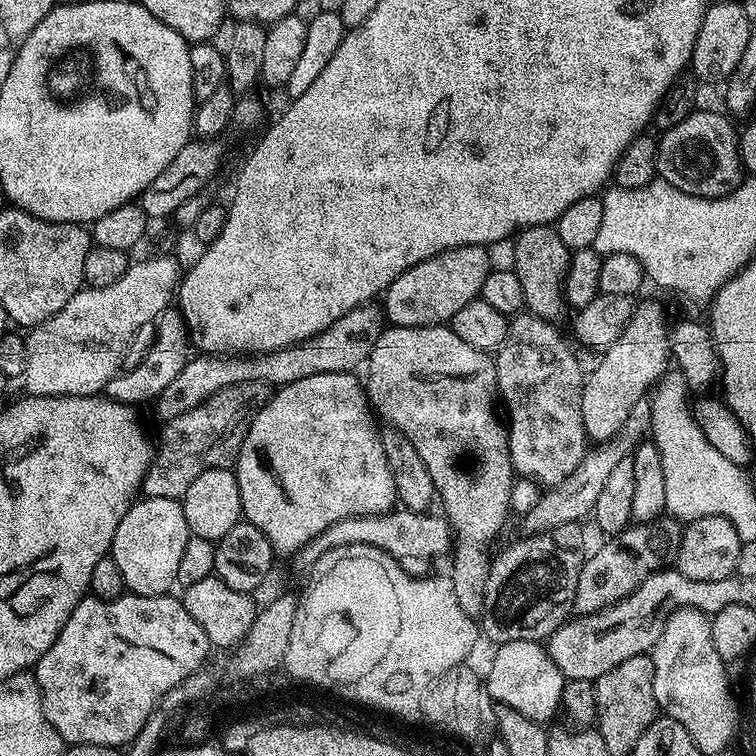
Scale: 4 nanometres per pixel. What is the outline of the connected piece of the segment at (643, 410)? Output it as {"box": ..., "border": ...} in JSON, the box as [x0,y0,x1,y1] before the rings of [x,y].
{"box":[526,398,652,536],"border":[[[645,398],[634,402],[634,410],[630,412],[630,418],[622,426],[622,430],[612,440],[605,440],[603,444],[592,446],[587,449],[578,462],[578,470],[570,474],[560,485],[545,491],[541,495],[538,506],[530,510],[526,517],[528,523],[528,536],[537,536],[550,530],[558,530],[558,526],[567,524],[580,524],[583,516],[593,511],[598,502],[598,494],[602,491],[602,485],[606,483],[606,478],[618,467],[618,462],[622,458],[631,456],[636,451],[639,444],[645,443],[652,427],[652,402],[651,399]]]}

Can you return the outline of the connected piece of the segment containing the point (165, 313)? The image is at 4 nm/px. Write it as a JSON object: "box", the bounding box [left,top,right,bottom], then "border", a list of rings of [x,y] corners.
{"box":[106,306,190,406],"border":[[[169,306],[162,310],[162,314],[156,319],[154,335],[149,343],[148,349],[144,351],[141,360],[135,361],[123,374],[118,375],[108,383],[106,389],[107,399],[116,401],[119,404],[129,406],[141,406],[147,402],[155,401],[166,386],[170,386],[171,380],[182,370],[182,366],[190,359],[190,337],[188,327],[184,325],[184,318],[180,314],[179,307]]]}

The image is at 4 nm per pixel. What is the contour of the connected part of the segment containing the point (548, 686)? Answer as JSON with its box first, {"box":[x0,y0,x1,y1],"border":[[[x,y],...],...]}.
{"box":[486,641,565,722],"border":[[[541,641],[506,642],[495,651],[492,665],[488,668],[488,680],[486,676],[486,691],[497,705],[518,710],[518,714],[541,722],[548,722],[555,712],[561,711],[560,699],[565,677],[551,660],[547,647]]]}

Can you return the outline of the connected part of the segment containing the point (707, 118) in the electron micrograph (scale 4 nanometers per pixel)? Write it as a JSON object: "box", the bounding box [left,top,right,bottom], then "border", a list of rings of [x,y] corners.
{"box":[656,110,741,200],"border":[[[693,110],[678,126],[670,126],[659,133],[656,175],[686,194],[713,200],[729,196],[741,182],[740,137],[737,125],[732,125],[722,113],[700,111]]]}

